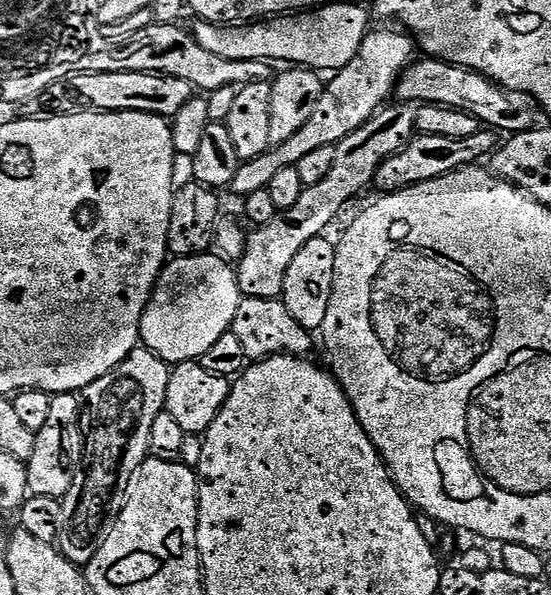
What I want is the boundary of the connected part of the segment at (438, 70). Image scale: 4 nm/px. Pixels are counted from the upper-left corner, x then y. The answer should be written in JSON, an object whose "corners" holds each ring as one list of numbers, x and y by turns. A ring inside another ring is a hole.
{"corners":[[431,57,422,61,426,62,415,61,402,71,396,85,396,98,398,96,399,103,443,106,449,110,459,110,477,118,483,127,494,132,507,130,505,133,510,136,522,134,535,125,535,107,527,106,523,97,502,89,489,78,477,74,475,70,465,70,462,66,453,66,450,62,440,62]]}

